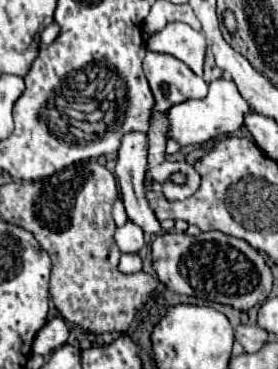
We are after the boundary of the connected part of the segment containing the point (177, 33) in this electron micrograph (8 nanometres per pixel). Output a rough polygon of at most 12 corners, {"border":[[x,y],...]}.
{"border":[[167,23],[147,49],[181,59],[203,75],[207,41],[187,23]]}

